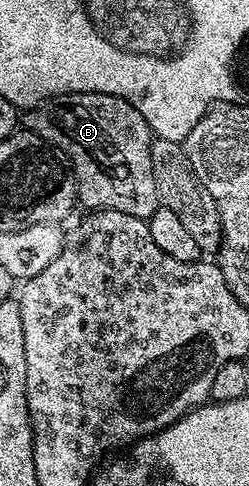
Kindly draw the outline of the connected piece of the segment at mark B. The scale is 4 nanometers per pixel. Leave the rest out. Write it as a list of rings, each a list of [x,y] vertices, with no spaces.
[[[80,91],[74,95],[62,95],[47,99],[36,107],[26,110],[23,115],[24,130],[34,131],[39,138],[52,143],[63,152],[73,168],[77,186],[77,203],[95,211],[118,211],[131,217],[148,221],[159,206],[155,189],[155,173],[151,169],[151,145],[155,138],[153,130],[143,121],[143,113],[135,109],[126,99],[107,93]]]

